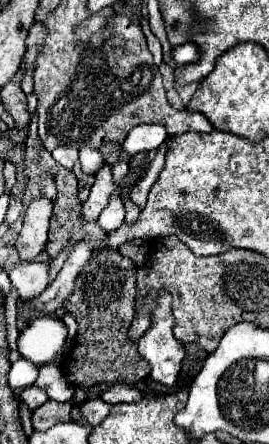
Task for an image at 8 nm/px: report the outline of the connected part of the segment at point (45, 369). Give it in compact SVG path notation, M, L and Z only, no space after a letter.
M56 364L40 366L34 386L42 388L48 398L56 402L70 402L74 396L74 386L68 386L68 382L64 382L64 374Z

